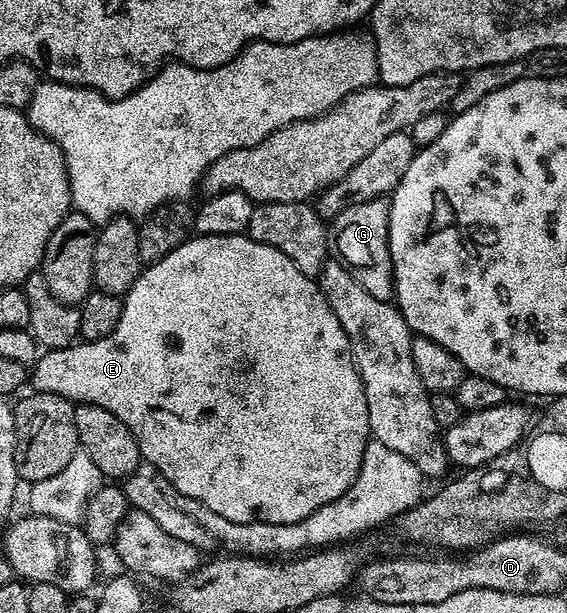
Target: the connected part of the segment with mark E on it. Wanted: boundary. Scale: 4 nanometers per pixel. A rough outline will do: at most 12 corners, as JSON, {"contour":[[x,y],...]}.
{"contour":[[247,233],[145,265],[31,389],[181,499],[305,520],[370,439],[319,281]]}

